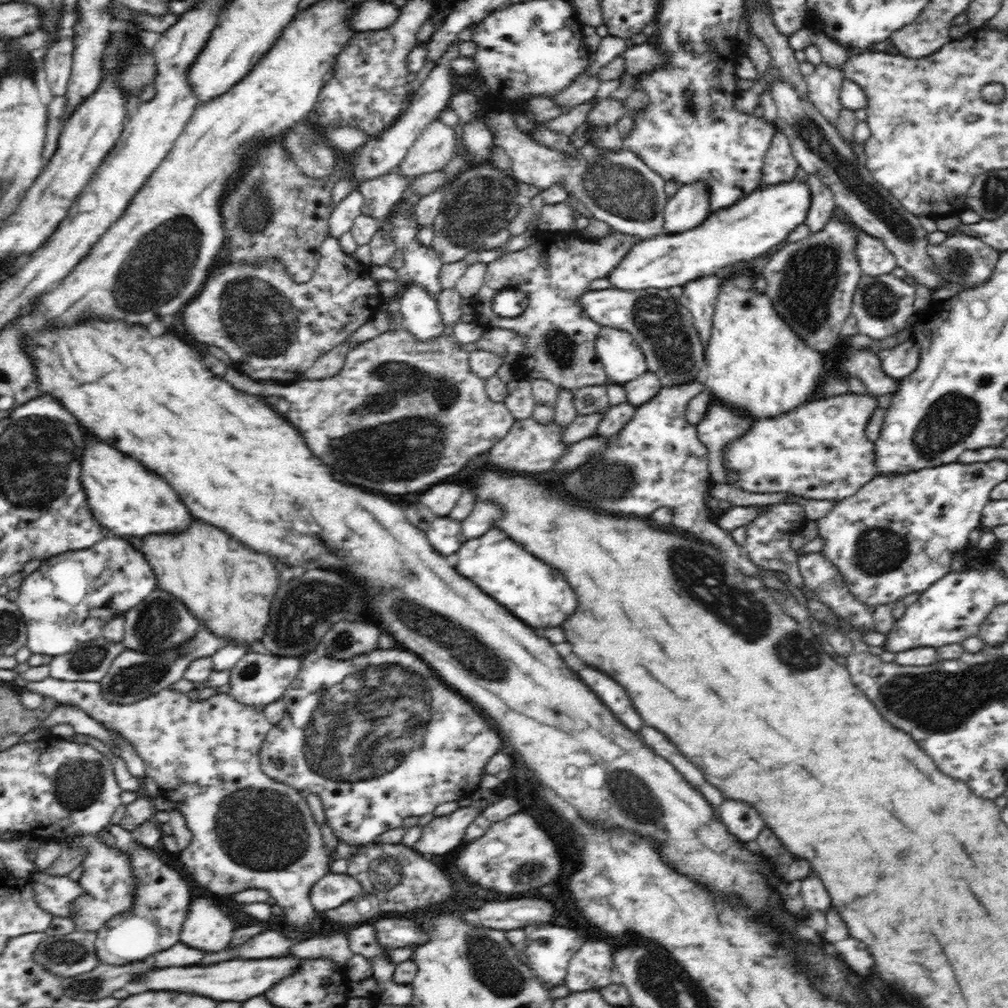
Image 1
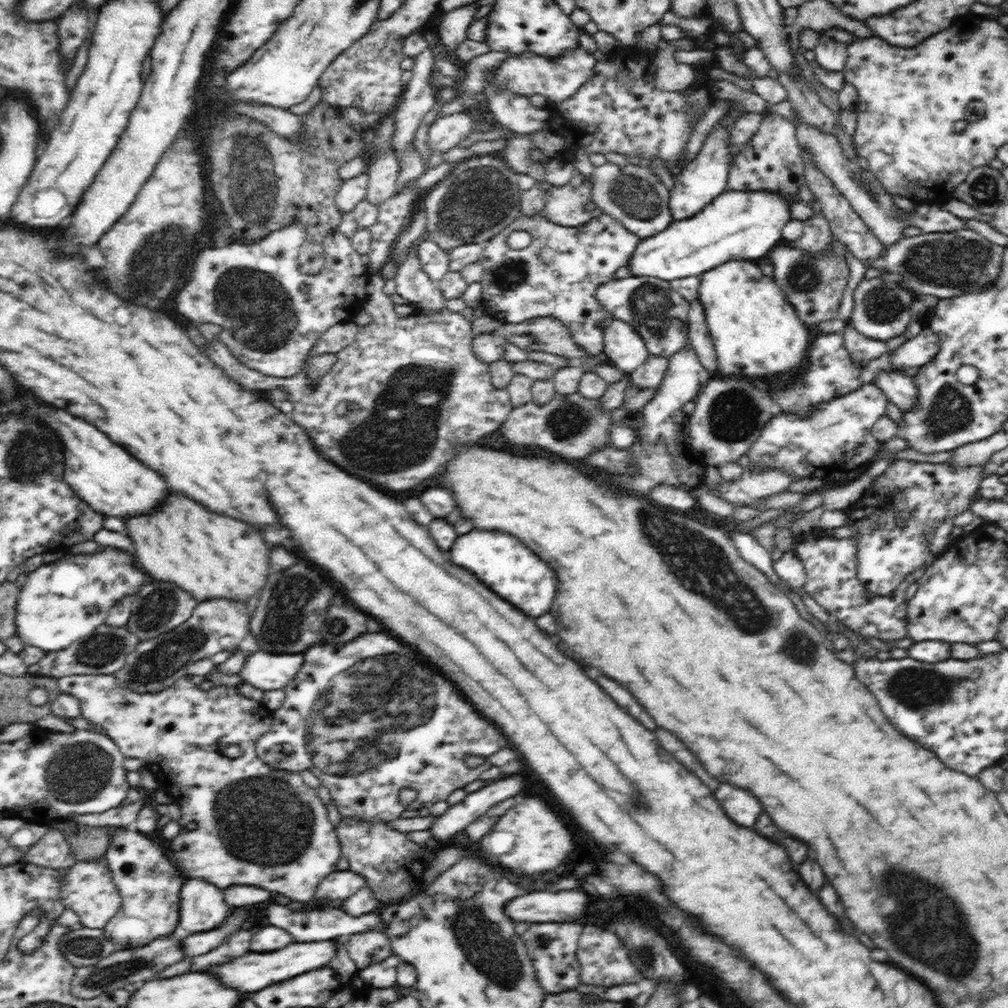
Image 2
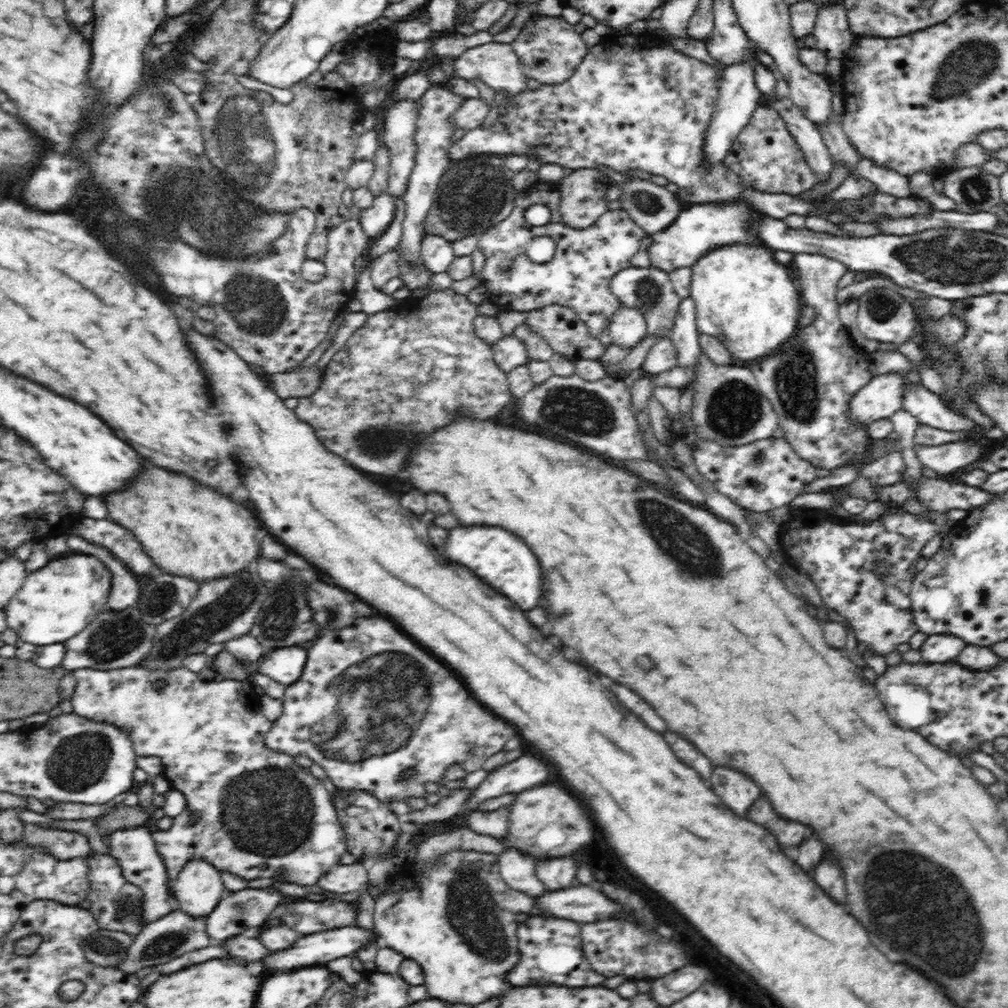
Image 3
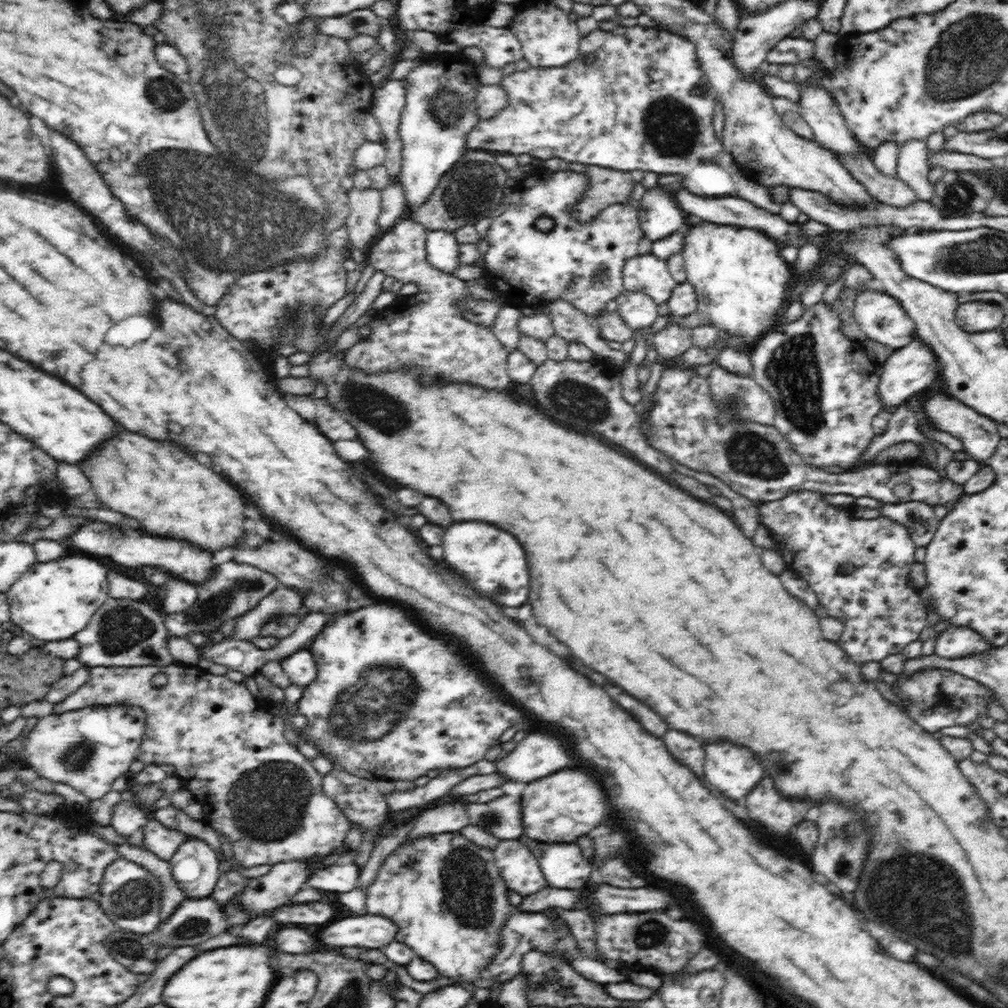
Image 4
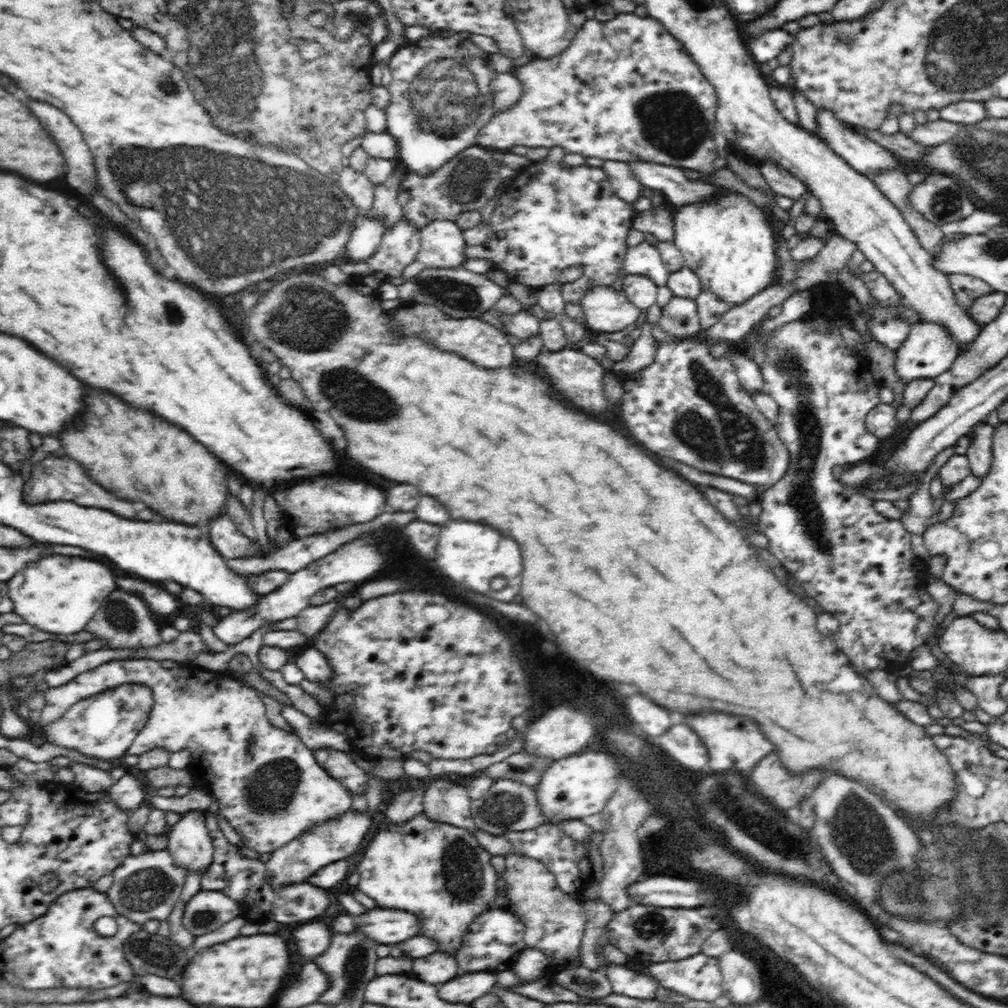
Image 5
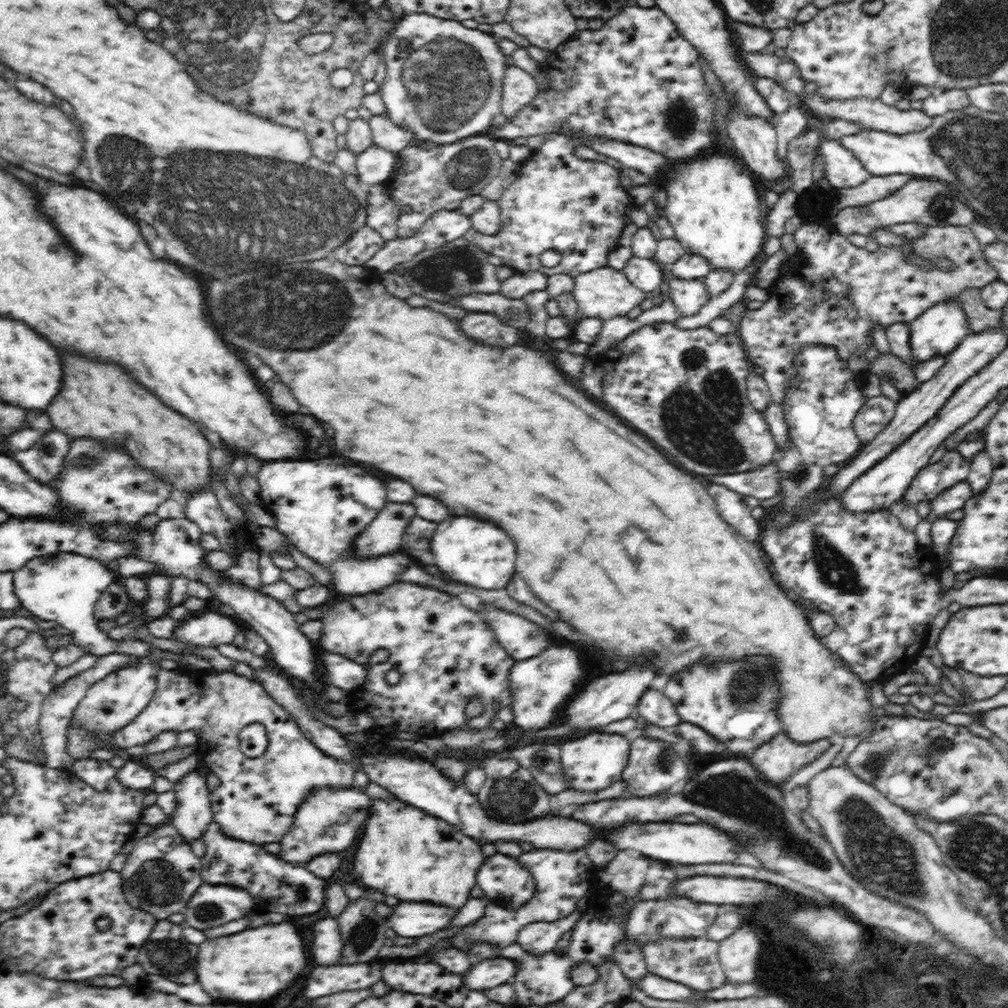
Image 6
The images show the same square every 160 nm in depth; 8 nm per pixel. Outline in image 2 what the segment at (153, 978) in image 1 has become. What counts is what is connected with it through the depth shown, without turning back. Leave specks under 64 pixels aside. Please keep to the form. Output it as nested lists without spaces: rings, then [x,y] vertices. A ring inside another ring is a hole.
[[[328,940],[328,942],[310,942],[310,944],[288,944],[286,948],[278,950],[278,952],[270,952],[270,954],[246,954],[242,958],[236,958],[232,962],[226,962],[222,966],[212,968],[210,972],[218,976],[218,980],[226,986],[226,988],[234,988],[240,994],[246,992],[256,992],[262,990],[266,986],[272,986],[276,982],[282,982],[286,978],[292,978],[296,974],[314,970],[314,968],[322,968],[327,966],[336,956],[336,942]]]

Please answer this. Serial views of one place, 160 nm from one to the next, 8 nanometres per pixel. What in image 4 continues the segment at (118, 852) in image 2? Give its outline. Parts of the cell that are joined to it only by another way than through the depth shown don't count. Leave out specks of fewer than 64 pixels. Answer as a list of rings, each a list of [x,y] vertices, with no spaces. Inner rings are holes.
[[[119,799],[118,805],[111,818],[112,828],[127,838],[127,843],[132,846],[144,845],[144,826],[148,818],[144,815],[142,808],[134,806],[130,801]]]

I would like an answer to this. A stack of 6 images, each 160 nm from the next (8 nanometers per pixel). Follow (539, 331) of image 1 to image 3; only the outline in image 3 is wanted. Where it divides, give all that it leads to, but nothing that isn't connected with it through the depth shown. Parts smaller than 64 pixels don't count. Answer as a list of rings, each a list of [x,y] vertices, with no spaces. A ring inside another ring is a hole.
[[[539,182],[526,190],[515,191],[514,200],[514,208],[508,218],[476,236],[477,248],[486,258],[481,277],[487,292],[502,297],[502,301],[508,300],[508,311],[528,312],[550,304],[569,306],[586,323],[590,336],[598,338],[609,327],[612,314],[621,306],[610,290],[610,283],[617,272],[629,267],[632,256],[642,248],[642,238],[647,232],[622,208],[613,216],[606,216],[588,228],[567,227],[562,228],[562,232],[540,232],[540,226],[536,228],[526,222],[524,212],[532,204],[543,204],[551,212],[552,220],[548,226],[562,226],[559,189]],[[540,236],[549,236],[554,240],[556,254],[550,262],[534,264],[526,256],[526,249],[531,240]]]

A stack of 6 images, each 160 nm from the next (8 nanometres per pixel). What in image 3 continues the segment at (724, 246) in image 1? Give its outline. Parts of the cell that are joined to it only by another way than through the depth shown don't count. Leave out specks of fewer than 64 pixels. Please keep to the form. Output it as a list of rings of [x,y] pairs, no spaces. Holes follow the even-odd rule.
[[[744,199],[693,203],[690,208],[682,209],[666,230],[650,235],[652,244],[646,249],[651,267],[669,274],[678,268],[690,268],[706,252],[712,252],[728,244],[762,244],[758,233],[750,227],[750,222],[758,218],[764,218],[764,215],[754,207],[750,207]]]

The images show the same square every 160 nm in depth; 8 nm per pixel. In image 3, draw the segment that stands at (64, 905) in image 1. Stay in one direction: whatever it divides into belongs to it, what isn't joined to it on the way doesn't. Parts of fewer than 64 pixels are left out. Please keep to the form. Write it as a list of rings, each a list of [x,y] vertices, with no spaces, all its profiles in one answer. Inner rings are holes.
[[[93,854],[89,860],[87,880],[89,880],[89,891],[86,899],[90,900],[89,911],[96,916],[95,921],[100,929],[136,935],[146,926],[141,922],[142,891],[134,884],[126,882],[115,858],[109,854]]]

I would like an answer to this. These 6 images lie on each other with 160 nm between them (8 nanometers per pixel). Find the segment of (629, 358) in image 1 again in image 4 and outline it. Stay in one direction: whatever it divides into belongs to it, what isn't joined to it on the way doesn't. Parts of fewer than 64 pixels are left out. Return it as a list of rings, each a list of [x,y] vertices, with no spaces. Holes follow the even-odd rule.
[[[624,290],[616,298],[616,302],[617,313],[632,331],[651,326],[659,316],[657,304],[647,294],[641,292]]]

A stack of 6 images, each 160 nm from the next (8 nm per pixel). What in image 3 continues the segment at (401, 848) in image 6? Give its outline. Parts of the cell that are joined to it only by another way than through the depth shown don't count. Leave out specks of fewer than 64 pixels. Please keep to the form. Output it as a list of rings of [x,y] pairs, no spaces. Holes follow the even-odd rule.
[[[452,850],[426,864],[426,868],[421,871],[414,871],[412,866],[410,872],[399,873],[395,879],[404,880],[401,891],[375,898],[373,926],[378,932],[378,946],[388,946],[402,954],[404,959],[420,964],[424,970],[423,984],[426,986],[428,999],[442,1000],[450,1006],[464,1004],[475,1007],[488,1000],[502,998],[516,988],[511,986],[507,974],[520,961],[516,934],[519,922],[516,914],[525,912],[534,916],[550,916],[539,910],[534,898],[516,892],[500,876],[498,855],[473,850]]]

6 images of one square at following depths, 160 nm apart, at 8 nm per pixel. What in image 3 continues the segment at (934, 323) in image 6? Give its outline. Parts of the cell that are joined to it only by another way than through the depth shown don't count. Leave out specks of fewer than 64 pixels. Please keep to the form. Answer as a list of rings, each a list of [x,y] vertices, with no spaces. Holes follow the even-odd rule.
[[[880,374],[871,379],[849,400],[849,418],[853,422],[869,425],[874,420],[890,418],[894,412],[902,410],[903,390],[909,384],[907,374]]]

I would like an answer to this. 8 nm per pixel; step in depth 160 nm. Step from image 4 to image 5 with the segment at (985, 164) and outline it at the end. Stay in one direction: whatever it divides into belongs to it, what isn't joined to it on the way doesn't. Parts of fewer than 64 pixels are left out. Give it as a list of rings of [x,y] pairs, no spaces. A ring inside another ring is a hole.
[[[855,128],[852,130],[856,134],[866,136],[869,140],[878,143],[878,145],[888,149],[888,151],[893,152],[899,158],[907,158],[907,160],[918,160],[926,154],[927,148],[922,144],[916,143],[912,138],[901,133],[896,135],[884,135],[880,133],[880,129],[870,130],[869,128]]]

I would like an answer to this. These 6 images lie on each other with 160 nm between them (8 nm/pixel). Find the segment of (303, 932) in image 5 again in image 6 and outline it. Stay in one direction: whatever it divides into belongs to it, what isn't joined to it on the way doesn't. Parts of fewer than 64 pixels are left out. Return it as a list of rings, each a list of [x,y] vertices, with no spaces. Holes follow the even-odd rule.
[[[324,918],[312,926],[312,942],[310,942],[310,954],[316,964],[330,966],[342,962],[342,940],[338,922],[332,918]]]

